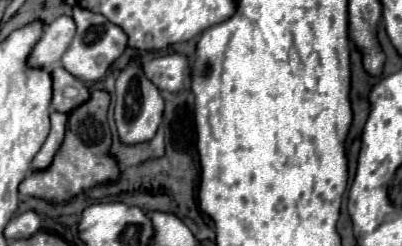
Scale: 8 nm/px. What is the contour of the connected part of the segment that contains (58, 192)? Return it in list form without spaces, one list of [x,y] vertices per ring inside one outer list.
[[[96,89],[90,93],[90,99],[78,105],[76,109],[70,111],[68,115],[68,127],[66,127],[66,137],[60,145],[60,149],[54,155],[54,161],[46,169],[36,169],[32,171],[22,183],[20,183],[20,193],[24,195],[36,195],[46,201],[66,201],[82,191],[92,189],[94,185],[100,185],[104,181],[114,181],[118,179],[118,163],[108,155],[110,149],[110,129],[108,129],[108,105],[110,105],[110,95],[102,89]]]

